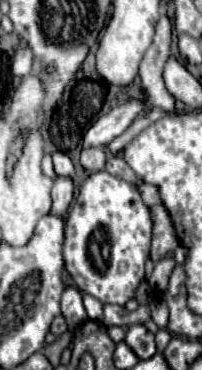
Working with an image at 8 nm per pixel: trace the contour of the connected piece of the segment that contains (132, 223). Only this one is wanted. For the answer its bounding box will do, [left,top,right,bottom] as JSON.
[63,171,151,305]

